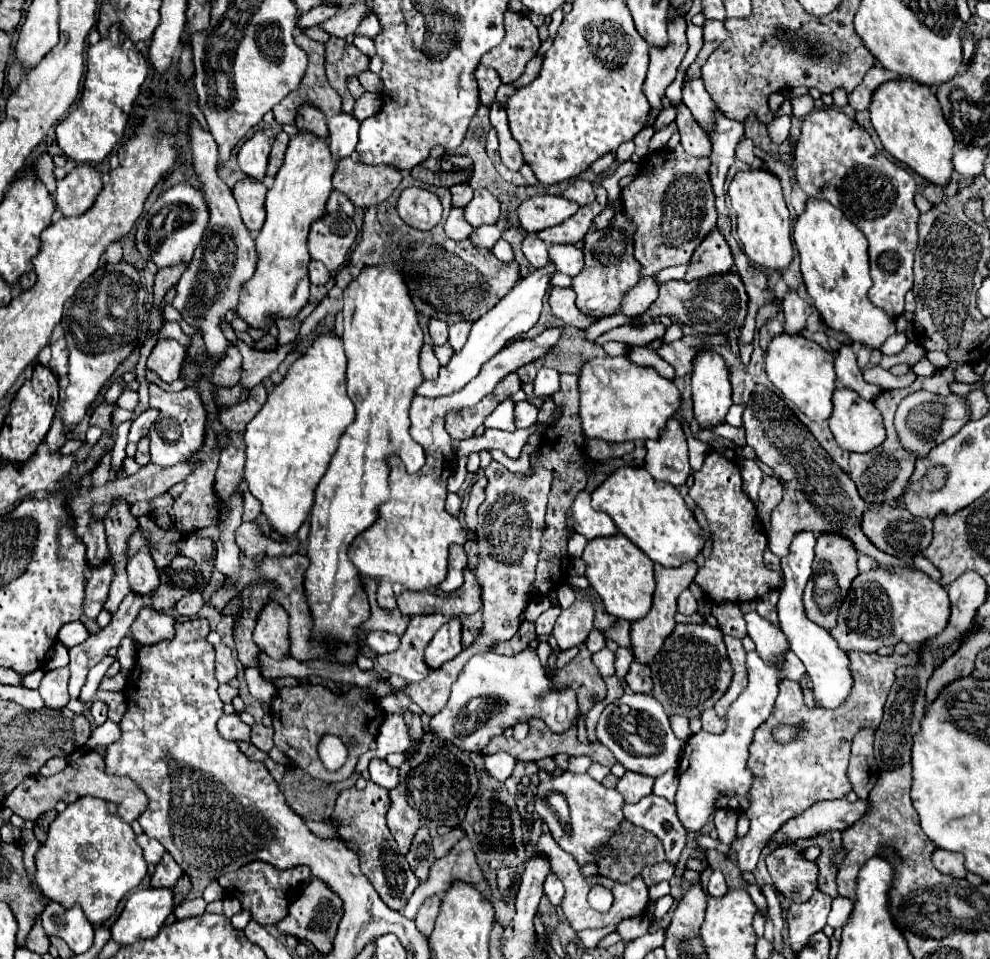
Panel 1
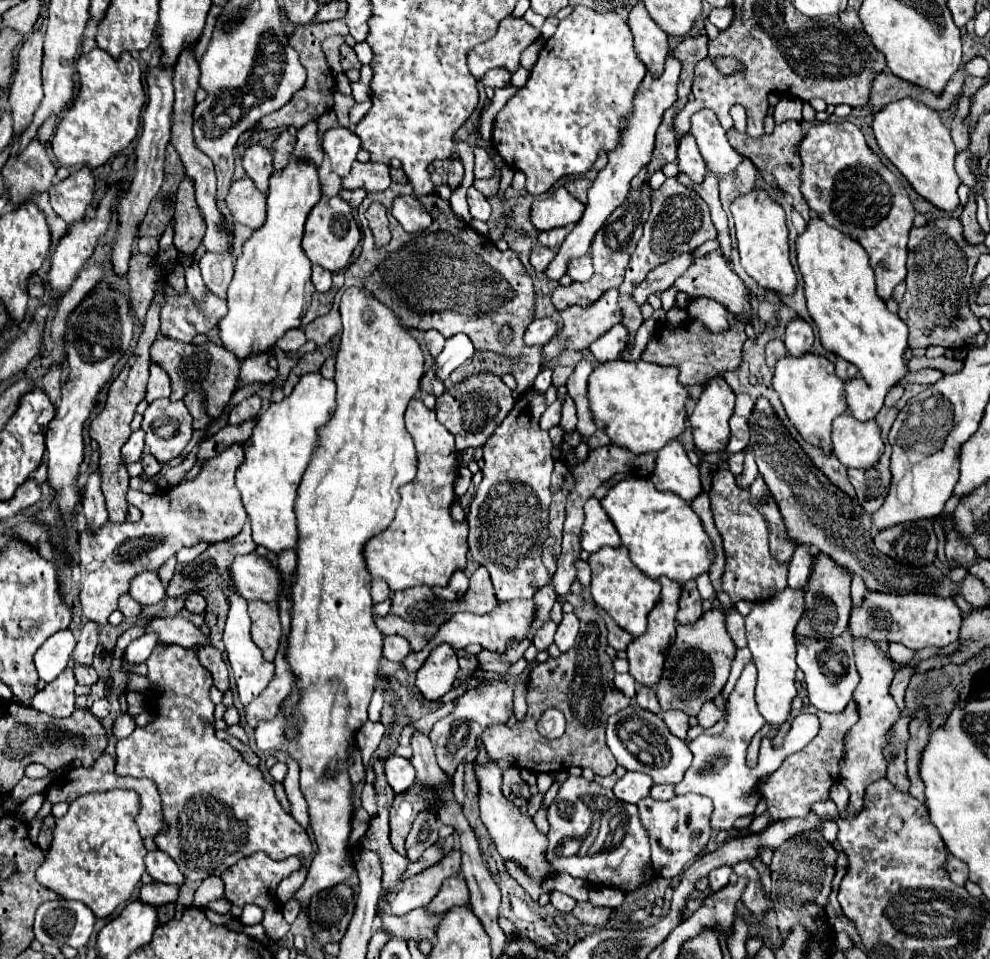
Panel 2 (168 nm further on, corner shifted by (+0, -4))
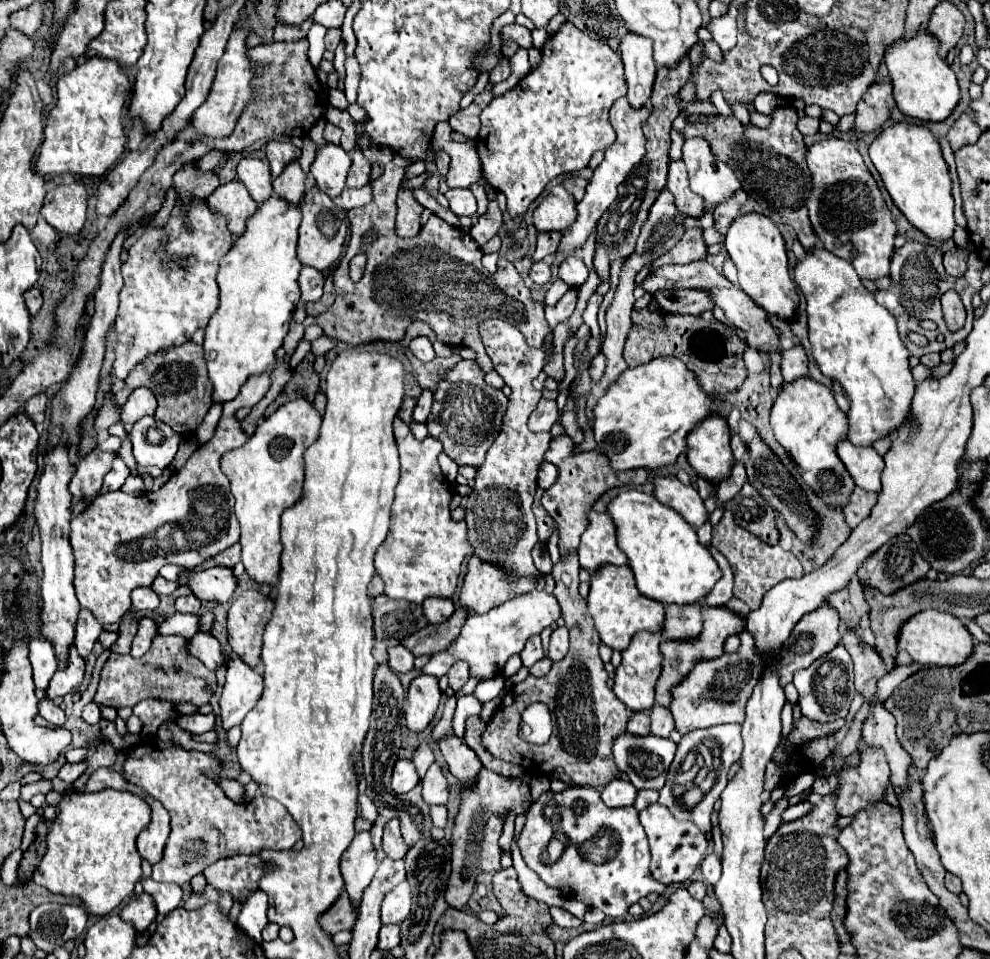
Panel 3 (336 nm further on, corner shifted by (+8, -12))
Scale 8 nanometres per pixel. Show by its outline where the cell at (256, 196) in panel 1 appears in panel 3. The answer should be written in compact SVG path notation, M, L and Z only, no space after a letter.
M238 180L218 186L210 194L210 198L206 198L206 204L212 210L212 214L220 214L226 218L230 232L236 236L244 234L248 218L258 208L258 204L252 200L248 190Z

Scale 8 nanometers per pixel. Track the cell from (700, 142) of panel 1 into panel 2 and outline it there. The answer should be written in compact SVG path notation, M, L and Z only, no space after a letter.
M684 134L680 138L680 146L678 146L678 168L686 176L690 176L692 182L696 182L696 184L704 182L704 176L706 176L704 160L700 158L698 146L696 146L696 142L694 142L694 138L690 134Z

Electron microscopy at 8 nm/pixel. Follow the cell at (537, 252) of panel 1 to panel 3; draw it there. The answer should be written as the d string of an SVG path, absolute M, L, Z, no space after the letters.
M540 260L540 262L534 262L532 268L530 268L530 278L534 284L546 284L550 282L550 264L546 260Z

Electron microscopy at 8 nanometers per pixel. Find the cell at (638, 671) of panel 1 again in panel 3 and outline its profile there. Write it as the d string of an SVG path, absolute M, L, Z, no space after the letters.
M642 710L640 714L632 714L630 720L628 720L628 732L630 734L638 734L638 736L644 736L644 734L650 734L650 716L646 710Z

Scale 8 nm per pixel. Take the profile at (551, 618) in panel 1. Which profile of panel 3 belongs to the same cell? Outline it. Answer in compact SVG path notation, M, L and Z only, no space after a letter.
M534 634L532 638L528 638L524 650L520 652L520 658L522 658L522 664L524 666L532 666L536 664L540 658L544 658L544 650L542 650L542 642L540 642L540 636Z

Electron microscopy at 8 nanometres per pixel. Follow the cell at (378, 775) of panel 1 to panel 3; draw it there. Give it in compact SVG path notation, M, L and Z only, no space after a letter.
M398 760L392 772L392 790L396 794L406 794L418 784L418 774L410 760Z

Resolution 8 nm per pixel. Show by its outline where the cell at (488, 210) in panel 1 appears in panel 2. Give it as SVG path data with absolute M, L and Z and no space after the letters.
M474 186L468 188L468 208L470 208L472 218L484 220L484 222L490 218L490 204Z

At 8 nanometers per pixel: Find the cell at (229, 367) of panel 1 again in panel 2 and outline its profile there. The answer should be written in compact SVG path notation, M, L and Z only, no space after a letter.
M156 338L150 346L150 362L158 364L166 370L172 382L172 396L170 400L182 400L188 392L204 394L204 408L210 418L218 418L228 404L232 392L236 390L236 378L240 370L240 362L224 350L224 346L204 342L204 344L186 344L186 342L172 342L170 338Z

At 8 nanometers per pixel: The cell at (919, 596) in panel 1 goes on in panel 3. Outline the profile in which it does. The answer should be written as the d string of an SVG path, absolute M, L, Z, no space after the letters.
M924 610L908 618L908 622L900 626L898 642L900 650L906 650L914 662L932 666L956 666L964 662L974 648L974 640L966 630L966 626L958 618L952 618L952 614L944 614L938 610Z

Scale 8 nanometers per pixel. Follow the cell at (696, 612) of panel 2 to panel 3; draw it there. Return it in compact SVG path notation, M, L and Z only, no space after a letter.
M700 604L692 606L666 606L664 638L666 640L692 640L702 630Z

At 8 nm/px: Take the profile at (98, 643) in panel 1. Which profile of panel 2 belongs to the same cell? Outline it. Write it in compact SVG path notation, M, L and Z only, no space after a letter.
M86 622L82 632L80 632L78 644L74 648L72 660L80 662L80 664L92 664L96 646L98 646L98 624L96 622Z

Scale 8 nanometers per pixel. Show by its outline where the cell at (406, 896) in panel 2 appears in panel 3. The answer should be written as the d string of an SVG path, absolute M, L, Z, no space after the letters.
M404 880L384 896L380 910L382 924L400 924L408 916L410 908L412 908L412 888Z

